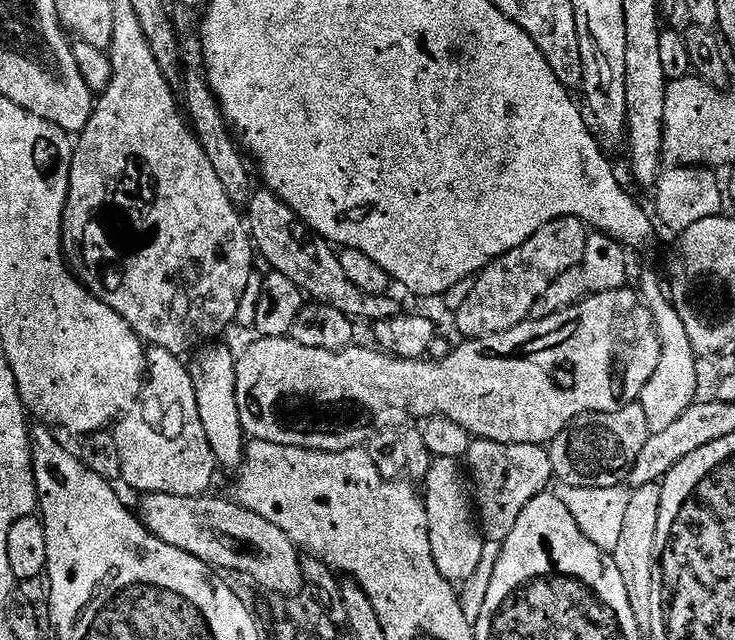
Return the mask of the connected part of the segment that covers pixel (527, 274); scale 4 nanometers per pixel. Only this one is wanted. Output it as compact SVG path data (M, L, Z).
M573 216L558 218L542 226L542 230L522 242L522 246L493 260L475 277L476 285L469 290L468 297L461 302L456 312L456 328L461 332L461 337L498 334L529 319L538 298L550 290L550 282L554 282L558 274L566 274L566 270L577 267L583 261L589 237L590 232L584 221Z

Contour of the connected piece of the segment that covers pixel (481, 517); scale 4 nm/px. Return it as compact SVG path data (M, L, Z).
M479 438L471 442L466 468L474 489L478 524L485 541L492 543L493 540L496 546L500 546L506 538L510 538L510 530L514 530L524 507L545 491L548 483L553 483L552 457L549 449L539 444L503 444Z

